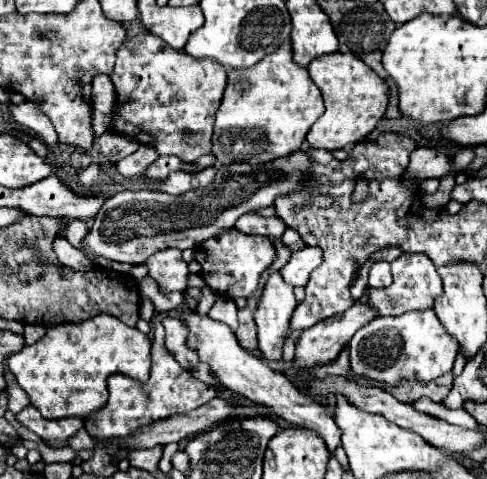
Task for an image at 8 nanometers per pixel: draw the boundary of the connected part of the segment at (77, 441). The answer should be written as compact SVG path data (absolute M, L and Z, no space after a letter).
M80 429L72 439L68 439L68 445L70 445L76 453L82 451L82 449L96 449L96 443L94 443L94 439L88 435L86 429Z

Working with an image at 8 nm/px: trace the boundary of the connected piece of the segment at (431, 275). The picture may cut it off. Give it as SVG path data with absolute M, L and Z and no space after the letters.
M400 255L396 261L392 261L392 275L394 283L384 289L370 289L368 297L372 301L372 307L380 311L380 315L402 315L406 311L416 309L432 309L436 295L442 291L442 279L436 273L434 263L426 255Z

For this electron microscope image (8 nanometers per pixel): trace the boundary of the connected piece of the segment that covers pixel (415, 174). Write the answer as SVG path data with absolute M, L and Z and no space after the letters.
M418 147L410 155L410 165L408 165L408 179L414 179L420 185L420 181L428 177L444 177L452 169L452 161L430 147Z

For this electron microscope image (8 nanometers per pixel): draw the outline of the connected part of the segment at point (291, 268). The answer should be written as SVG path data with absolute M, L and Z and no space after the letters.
M304 247L292 253L290 261L280 269L284 281L292 287L306 287L310 273L322 263L322 251L318 247Z

